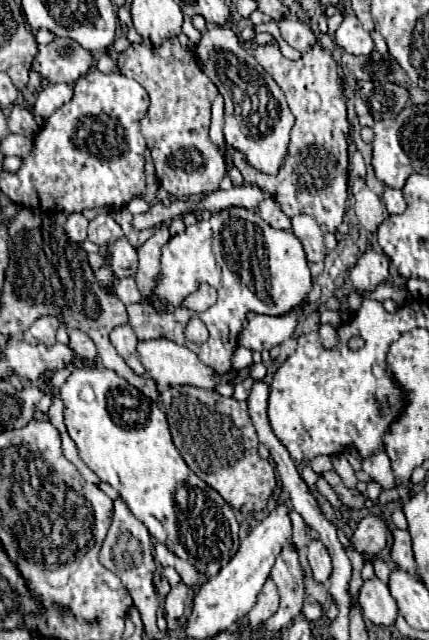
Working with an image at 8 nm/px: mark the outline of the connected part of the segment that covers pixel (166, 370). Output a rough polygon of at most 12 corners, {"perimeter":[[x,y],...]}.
{"perimeter":[[139,340],[137,356],[159,386],[213,390],[219,376],[173,340]]}

